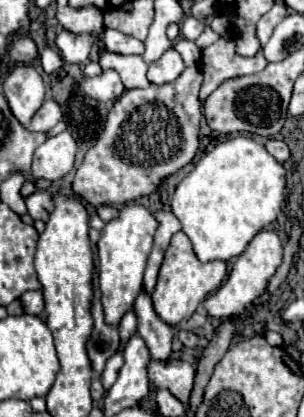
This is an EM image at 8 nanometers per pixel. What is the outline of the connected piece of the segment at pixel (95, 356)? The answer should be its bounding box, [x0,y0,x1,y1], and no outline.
[88,277,120,373]

